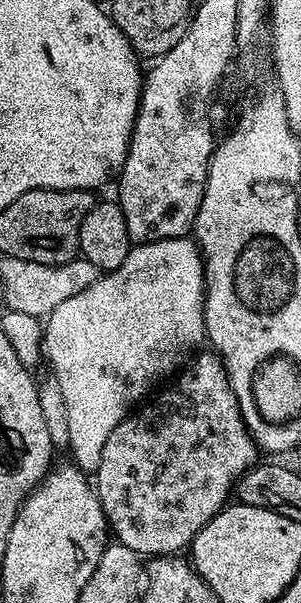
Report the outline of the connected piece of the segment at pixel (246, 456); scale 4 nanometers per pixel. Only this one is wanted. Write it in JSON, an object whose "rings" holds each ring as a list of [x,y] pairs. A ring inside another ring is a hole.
{"rings":[[[212,350],[200,352],[192,357],[193,365],[191,360],[170,388],[162,387],[145,402],[150,404],[142,403],[111,430],[111,438],[103,446],[103,458],[99,458],[95,491],[105,511],[108,531],[117,535],[116,543],[135,550],[142,558],[184,553],[199,530],[226,507],[228,496],[241,476],[259,460],[258,446],[241,417],[224,360]]]}

